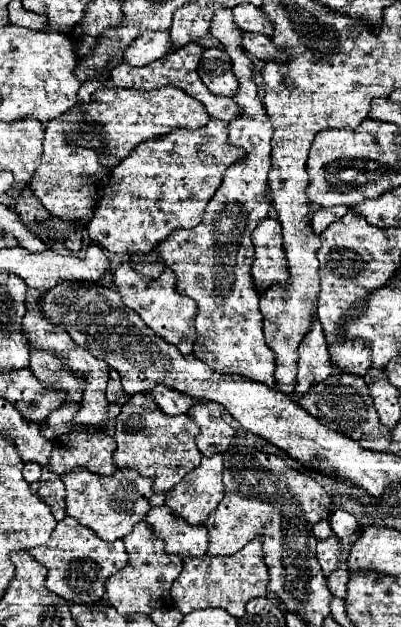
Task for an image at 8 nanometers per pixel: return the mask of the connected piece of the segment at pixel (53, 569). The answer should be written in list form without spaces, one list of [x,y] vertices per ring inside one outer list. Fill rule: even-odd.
[[[64,517],[58,521],[50,539],[40,547],[28,549],[28,553],[48,569],[46,589],[70,603],[94,603],[104,599],[108,577],[128,563],[128,553],[122,539],[106,543],[88,527],[82,527],[74,517]]]

